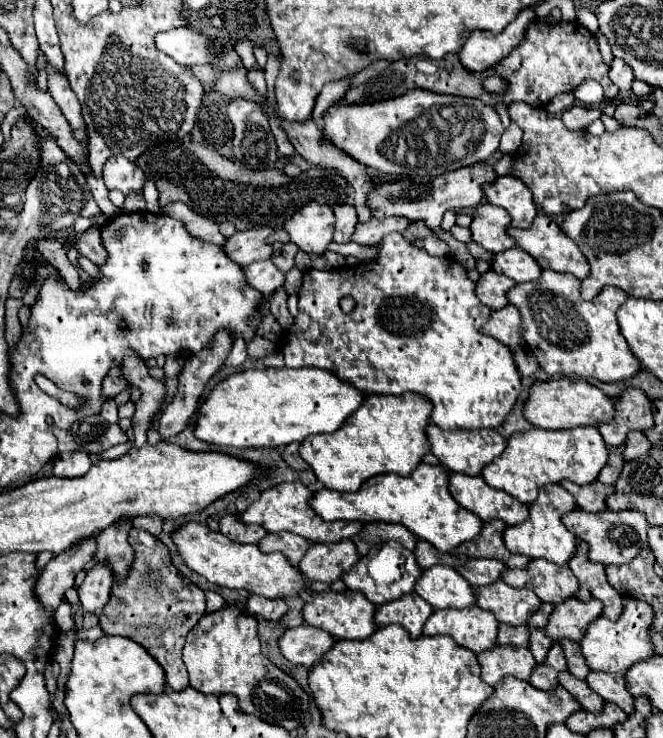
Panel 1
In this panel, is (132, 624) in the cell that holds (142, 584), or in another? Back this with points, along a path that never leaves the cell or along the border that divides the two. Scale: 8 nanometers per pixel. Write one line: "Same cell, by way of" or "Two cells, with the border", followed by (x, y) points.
Same cell, by way of (138, 619)

